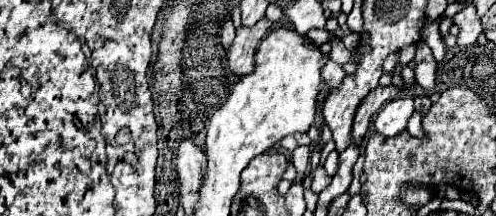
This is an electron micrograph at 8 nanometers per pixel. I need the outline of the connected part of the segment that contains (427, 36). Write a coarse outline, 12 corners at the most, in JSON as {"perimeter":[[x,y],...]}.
{"perimeter":[[440,18],[421,29],[422,41],[431,47],[438,63],[446,51],[439,35]]}

